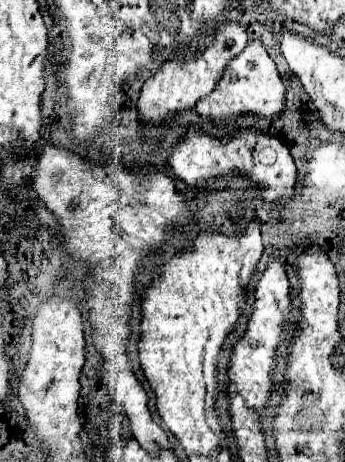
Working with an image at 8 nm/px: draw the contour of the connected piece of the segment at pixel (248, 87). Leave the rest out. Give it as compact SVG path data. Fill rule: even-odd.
M250 39L248 47L232 61L232 65L228 65L222 81L218 83L218 89L214 89L210 97L204 97L196 105L196 111L202 119L208 119L210 123L224 127L238 119L242 113L252 113L260 119L276 121L278 117L282 117L284 109L286 109L286 89L282 77L274 61L262 47L262 43L256 39Z

